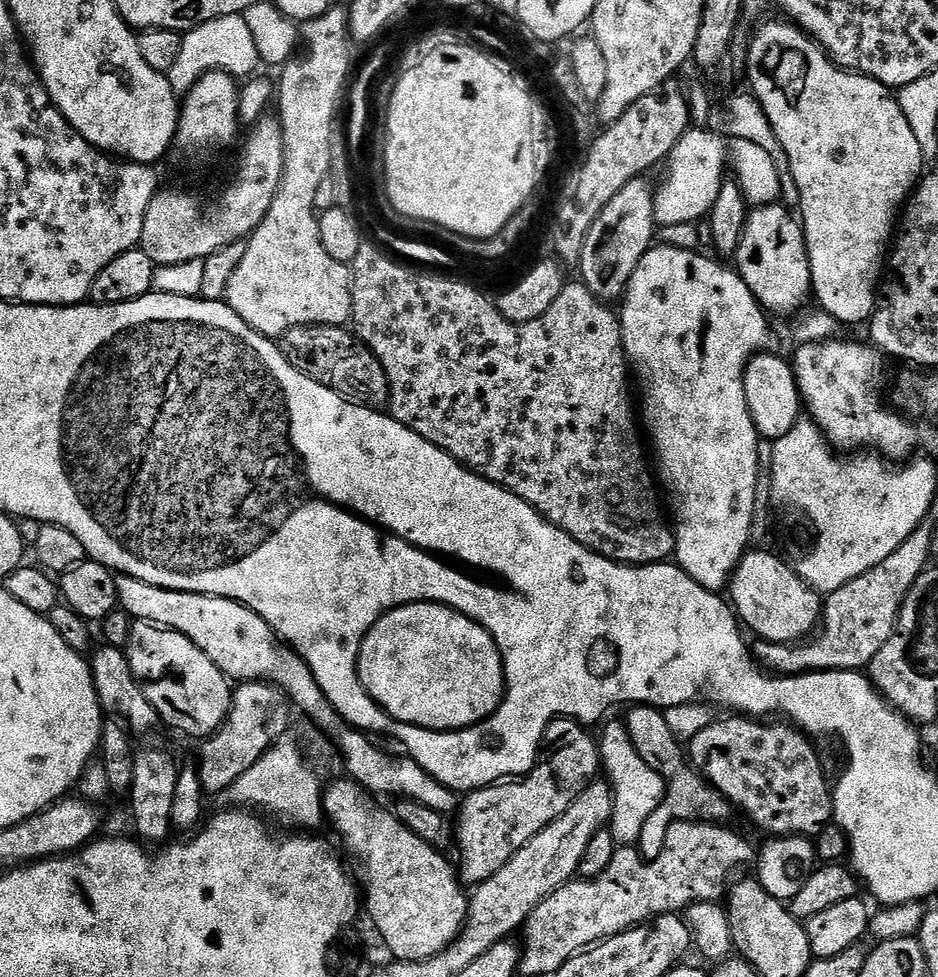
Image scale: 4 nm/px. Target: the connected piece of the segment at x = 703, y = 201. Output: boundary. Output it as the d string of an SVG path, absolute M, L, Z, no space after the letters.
M693 127L668 155L668 173L665 174L660 188L658 184L652 198L654 218L661 229L676 228L679 224L695 225L697 221L705 219L714 206L714 198L718 198L718 190L725 175L724 163L728 160L725 137L720 134L715 136L714 133L716 132L703 127Z

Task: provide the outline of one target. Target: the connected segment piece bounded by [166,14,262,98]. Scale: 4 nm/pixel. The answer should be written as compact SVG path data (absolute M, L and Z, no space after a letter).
M243 15L214 18L197 28L183 33L182 51L178 53L178 62L170 66L166 73L170 86L177 97L187 96L188 91L206 74L211 72L227 72L233 78L247 78L261 67L258 46L254 46L254 38L250 35L250 26L246 26Z

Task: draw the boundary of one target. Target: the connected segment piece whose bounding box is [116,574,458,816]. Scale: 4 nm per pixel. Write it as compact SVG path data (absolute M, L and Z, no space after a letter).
M123 574L116 576L116 602L133 621L155 624L158 628L190 638L190 642L194 642L194 646L198 646L198 650L202 650L202 654L206 654L206 658L210 658L210 662L214 662L214 666L218 666L218 670L222 670L229 681L263 680L265 684L280 689L294 705L295 711L297 708L305 712L336 743L344 759L344 768L348 771L345 773L369 792L381 797L400 796L396 798L430 806L430 810L438 810L438 814L443 816L457 811L457 793L426 774L426 770L422 770L422 766L418 766L411 756L404 754L399 760L383 752L378 745L371 744L368 741L371 739L360 729L348 725L338 710L330 706L330 698L322 694L322 686L318 686L307 662L283 643L275 630L254 609L221 596L159 588Z

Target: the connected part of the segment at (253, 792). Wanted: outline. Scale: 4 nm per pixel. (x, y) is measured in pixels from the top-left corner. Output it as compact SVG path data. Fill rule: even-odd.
M286 734L281 740L273 742L266 754L262 754L262 758L258 758L258 762L254 762L254 766L250 766L250 770L246 770L246 774L242 774L242 778L238 778L238 782L227 788L222 796L232 803L229 805L247 806L261 813L269 812L280 820L305 824L308 827L305 829L316 830L312 828L318 827L320 823L323 825L326 820L322 783L316 777L315 770L308 765L299 738L292 735Z

